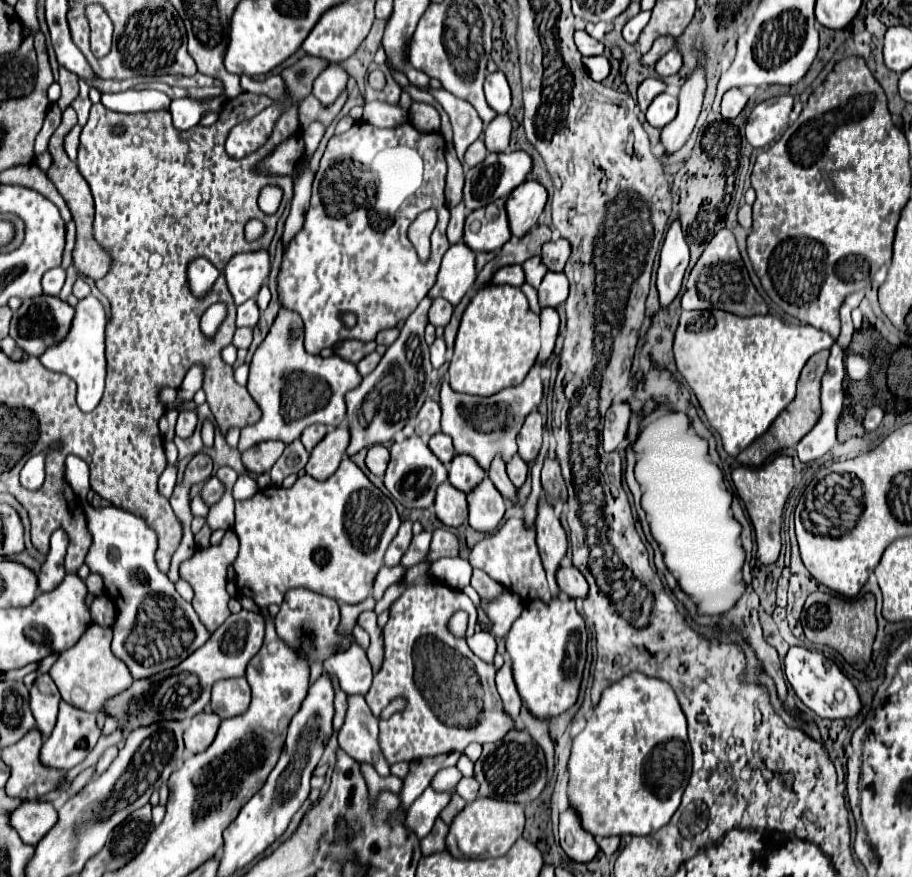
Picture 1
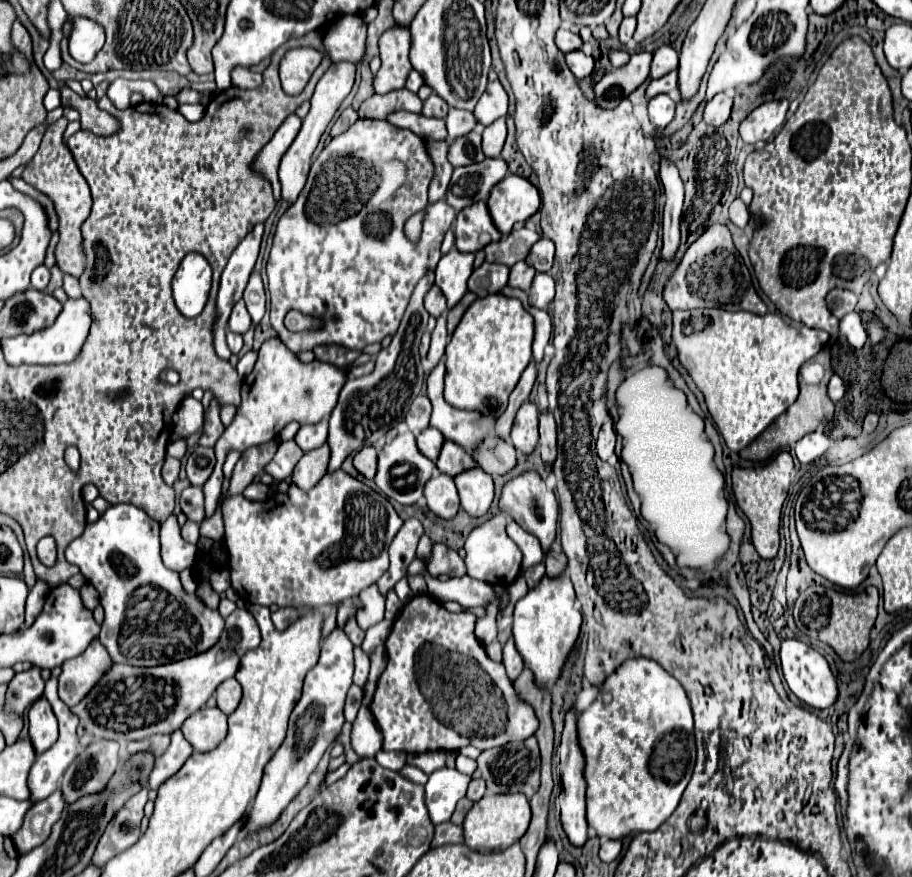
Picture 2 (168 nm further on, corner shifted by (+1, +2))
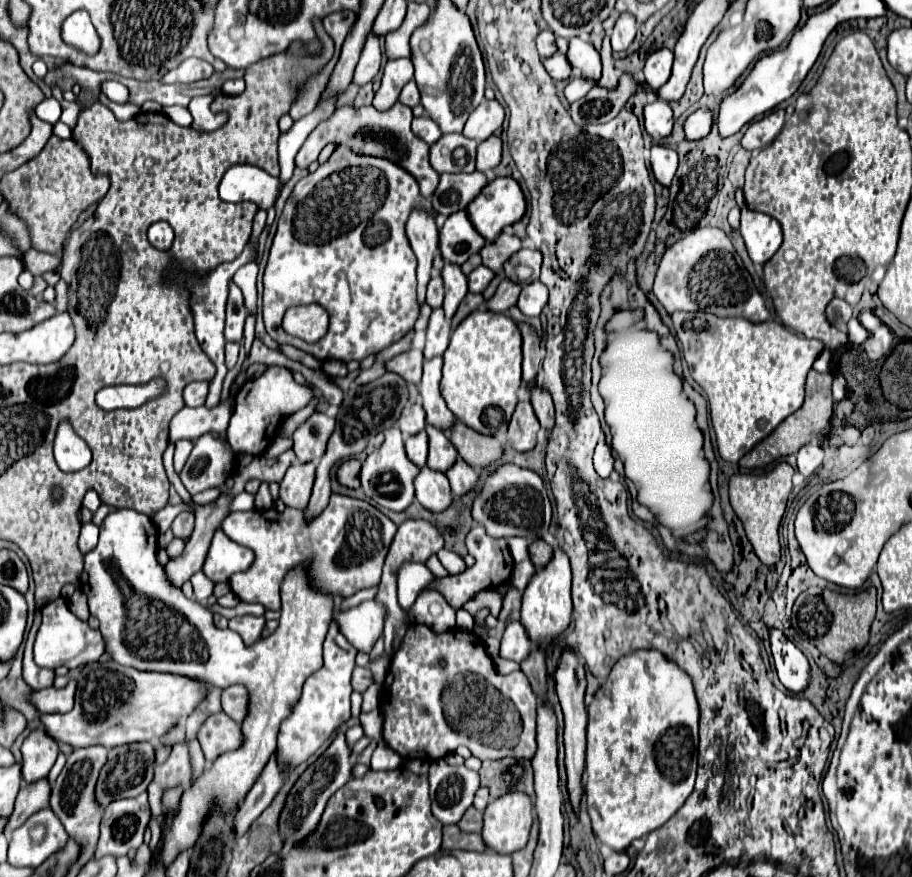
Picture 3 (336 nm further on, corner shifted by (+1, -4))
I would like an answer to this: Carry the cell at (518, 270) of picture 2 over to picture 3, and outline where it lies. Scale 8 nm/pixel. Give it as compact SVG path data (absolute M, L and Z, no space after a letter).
M502 280L498 290L494 292L494 296L486 302L486 310L490 312L498 312L498 314L506 314L508 308L516 306L516 300L518 300L518 294L520 294L520 286L510 282L510 280Z

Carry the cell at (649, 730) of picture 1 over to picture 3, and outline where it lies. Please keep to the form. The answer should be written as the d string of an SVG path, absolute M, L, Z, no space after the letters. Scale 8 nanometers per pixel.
M634 650L626 656L622 656L614 664L610 676L598 688L592 704L588 706L588 730L586 730L588 746L586 746L586 768L584 768L584 794L586 794L586 808L592 818L592 830L606 846L610 846L616 852L624 852L632 844L632 840L642 838L642 836L650 834L652 830L660 828L686 802L686 798L690 796L690 792L694 788L696 766L698 766L696 764L698 762L696 760L698 758L698 718L700 718L700 710L698 710L698 702L696 702L696 694L694 694L690 676L686 672L682 672L680 666L676 662L672 662L670 658L666 658L660 650Z

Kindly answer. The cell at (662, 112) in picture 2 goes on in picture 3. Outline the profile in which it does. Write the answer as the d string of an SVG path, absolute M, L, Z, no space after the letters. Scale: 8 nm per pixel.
M656 100L652 104L646 104L644 108L644 120L646 120L646 132L652 138L664 138L672 132L672 108L664 100Z

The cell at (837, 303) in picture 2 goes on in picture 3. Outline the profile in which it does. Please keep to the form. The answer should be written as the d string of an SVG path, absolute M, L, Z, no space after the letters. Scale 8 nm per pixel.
M834 298L834 302L830 302L830 306L826 308L826 316L828 316L828 322L832 326L836 326L838 330L846 332L848 330L846 324L848 324L848 320L852 316L852 306L842 302L842 300L838 300L838 298Z

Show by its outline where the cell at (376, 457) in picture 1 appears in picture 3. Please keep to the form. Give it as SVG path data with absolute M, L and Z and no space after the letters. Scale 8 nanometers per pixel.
M346 460L340 464L340 468L336 470L336 480L346 486L346 488L360 488L358 482L358 474L360 474L360 460Z

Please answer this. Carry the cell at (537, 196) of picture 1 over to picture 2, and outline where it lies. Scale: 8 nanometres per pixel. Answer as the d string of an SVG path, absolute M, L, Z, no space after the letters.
M510 174L506 180L496 184L488 204L494 224L498 224L498 230L506 236L512 232L516 222L526 222L540 210L540 192L530 180Z

